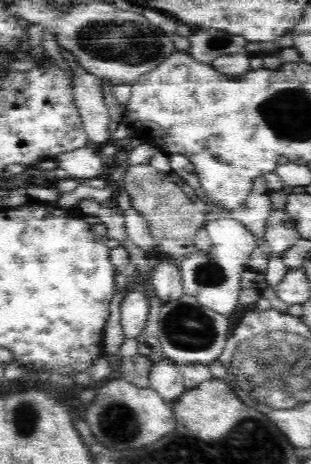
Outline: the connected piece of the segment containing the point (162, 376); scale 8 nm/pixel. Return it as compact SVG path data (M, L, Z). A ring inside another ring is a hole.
M165 357L155 362L150 371L150 387L165 401L177 401L178 397L187 390L181 380L178 364Z

